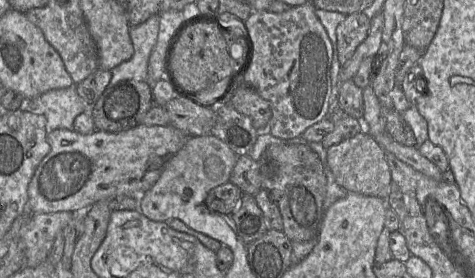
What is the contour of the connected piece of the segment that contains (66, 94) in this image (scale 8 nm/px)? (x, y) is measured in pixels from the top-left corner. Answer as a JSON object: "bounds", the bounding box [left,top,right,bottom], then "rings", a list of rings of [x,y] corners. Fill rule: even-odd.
{"bounds":[19,85,91,132],"rings":[[[76,85],[50,90],[36,98],[24,98],[19,109],[44,115],[48,132],[54,129],[74,130],[75,118],[89,112],[91,107],[77,94]]]}

